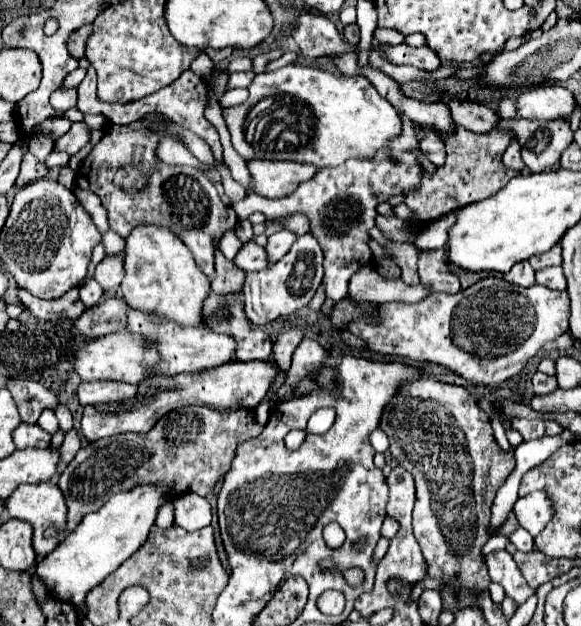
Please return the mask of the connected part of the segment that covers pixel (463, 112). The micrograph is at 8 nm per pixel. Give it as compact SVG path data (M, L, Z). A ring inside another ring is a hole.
M451 101L447 103L451 113L453 113L453 121L457 121L457 125L473 131L473 133L489 133L491 129L497 129L499 125L499 115L489 109L487 105L479 105L479 103L461 103L461 101Z

